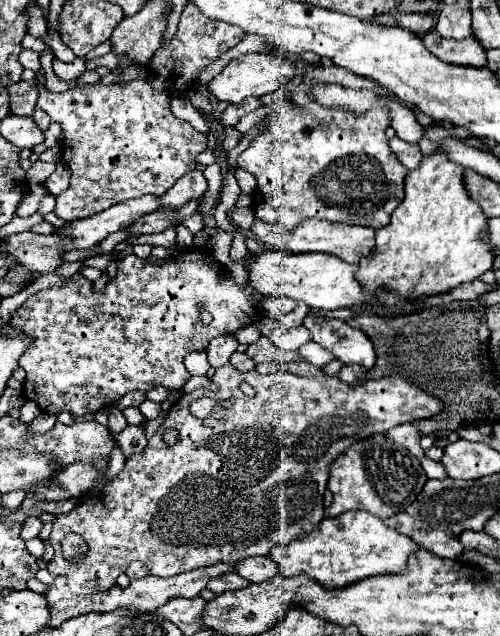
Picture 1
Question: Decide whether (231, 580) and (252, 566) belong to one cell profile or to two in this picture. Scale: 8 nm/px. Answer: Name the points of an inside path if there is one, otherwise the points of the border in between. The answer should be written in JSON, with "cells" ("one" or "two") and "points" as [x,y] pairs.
{"cells":"two","points":[[235,570],[237,573],[239,573],[239,575],[241,575],[241,577],[243,577],[243,579],[246,579],[248,582]]}

